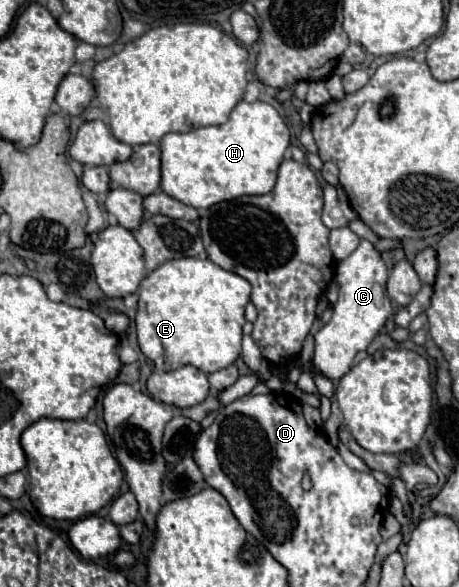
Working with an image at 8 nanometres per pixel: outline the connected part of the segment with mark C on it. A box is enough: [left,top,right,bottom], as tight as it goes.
[314,239,394,381]

